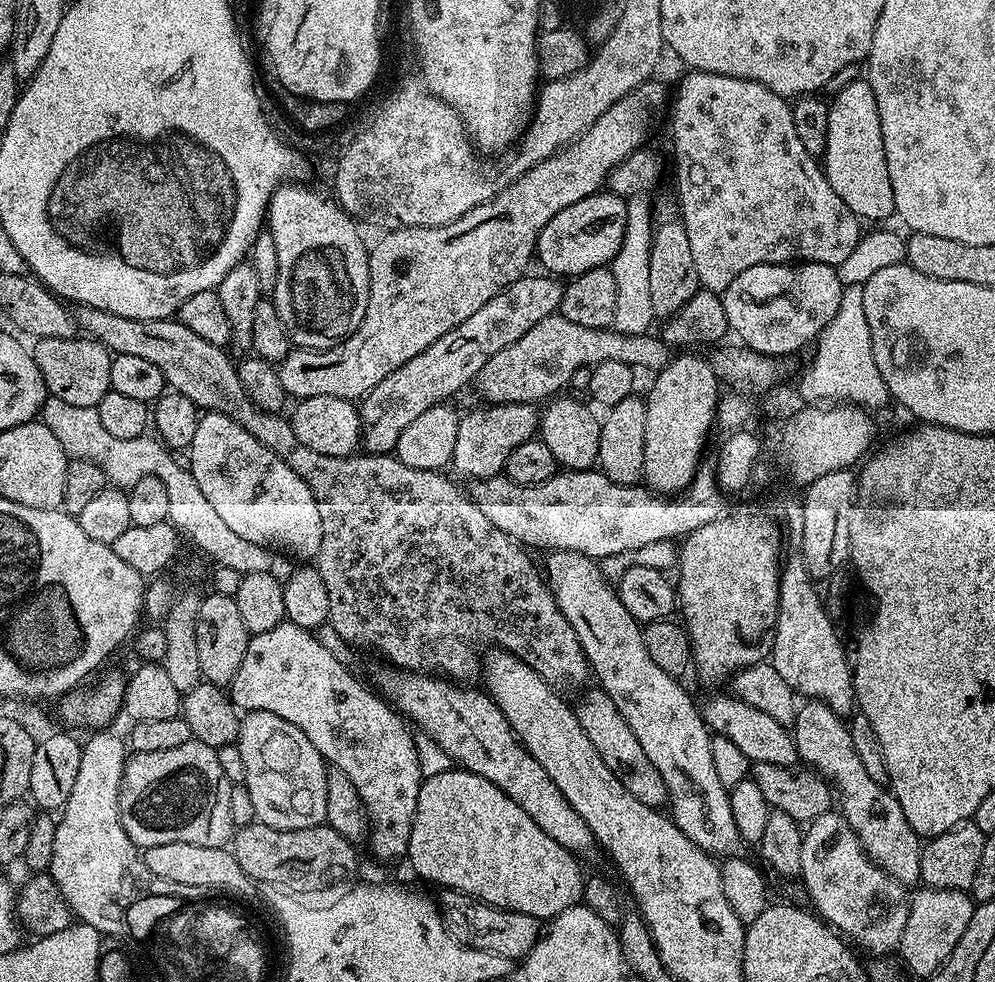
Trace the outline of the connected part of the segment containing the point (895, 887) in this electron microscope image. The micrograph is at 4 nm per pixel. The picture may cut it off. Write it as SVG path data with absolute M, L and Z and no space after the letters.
M830 810L807 821L803 833L799 879L804 880L804 888L812 899L811 907L820 919L857 949L872 952L868 954L888 954L891 948L899 949L906 930L909 889L864 851L862 842L839 811Z

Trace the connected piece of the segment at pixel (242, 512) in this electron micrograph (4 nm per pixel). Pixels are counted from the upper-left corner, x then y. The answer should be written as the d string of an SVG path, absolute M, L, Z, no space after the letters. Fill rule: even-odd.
M205 411L198 422L198 431L194 434L191 446L191 471L199 489L214 506L215 512L230 526L238 538L257 543L276 554L285 552L288 556L297 556L300 562L311 561L320 552L322 546L322 518L318 518L318 506L314 502L314 494L274 450L262 446L250 430L238 426L234 418L221 412Z

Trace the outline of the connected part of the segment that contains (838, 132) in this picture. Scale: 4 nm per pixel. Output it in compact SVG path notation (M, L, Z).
M867 79L850 81L830 100L822 167L834 194L838 194L861 221L884 220L895 213L894 186L890 186L890 170L886 166L878 98L874 98Z

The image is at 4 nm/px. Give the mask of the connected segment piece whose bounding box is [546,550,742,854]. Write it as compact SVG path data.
M549 551L548 556L548 572L546 571L546 583L552 592L556 604L562 610L562 614L566 618L566 622L570 622L570 626L574 626L574 634L578 634L578 642L582 646L584 656L588 660L588 666L593 677L600 679L599 687L614 702L614 706L618 706L618 714L622 714L622 718L626 718L626 726L630 726L630 730L634 734L634 738L638 738L638 743L642 745L642 750L646 750L646 758L650 758L650 762L654 762L654 766L658 770L658 774L662 774L662 782L666 782L666 790L668 791L668 801L670 803L670 815L676 824L682 830L682 834L686 834L686 838L690 838L690 842L694 842L696 847L702 849L709 854L717 854L716 852L728 852L724 854L732 854L736 847L741 847L742 841L738 834L738 826L734 826L734 814L730 814L730 798L728 797L729 789L722 784L718 778L717 771L714 770L714 761L711 757L711 742L713 733L704 726L704 718L698 704L692 701L692 696L683 688L681 681L675 676L666 674L666 670L662 670L654 662L654 658L650 658L650 653L646 651L646 642L644 641L644 633L641 625L630 613L626 611L626 606L622 606L622 602L618 598L615 587L610 583L609 577L605 576L601 565L593 560L590 556L583 556L577 552L557 552Z

